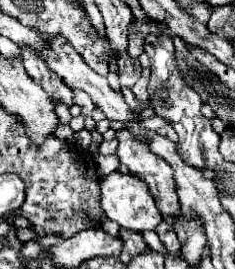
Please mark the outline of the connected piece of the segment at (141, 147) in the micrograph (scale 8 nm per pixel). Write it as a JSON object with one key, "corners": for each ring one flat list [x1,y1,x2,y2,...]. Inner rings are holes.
{"corners":[[127,129,117,131,117,141,119,141,117,147,119,161,125,163,133,171,133,175,141,177,149,185,161,213,167,215,177,213,179,201,173,181,173,169,169,167,169,163,159,155,155,155,153,151,149,151,147,139,133,135]]}

